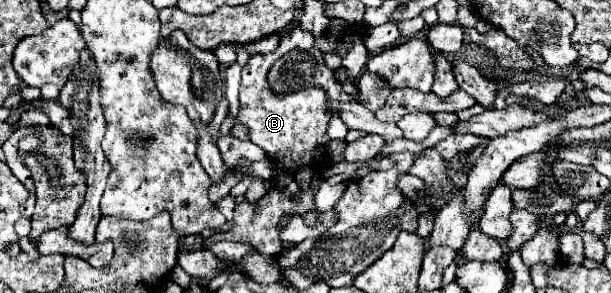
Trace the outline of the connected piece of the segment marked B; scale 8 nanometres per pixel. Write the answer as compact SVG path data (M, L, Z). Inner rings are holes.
M292 26L288 36L280 40L280 46L272 54L254 54L250 56L248 64L242 68L242 82L240 82L240 108L236 122L248 126L250 140L258 144L270 160L276 164L276 176L274 176L274 188L262 196L258 206L252 206L248 202L238 204L234 210L234 222L226 232L216 232L210 242L214 240L234 240L252 244L262 254L276 254L282 252L284 246L278 238L276 224L280 218L294 210L294 216L304 216L308 210L314 210L314 198L308 192L310 178L320 174L324 158L326 158L326 126L330 120L330 110L326 110L326 94L322 88L304 88L300 92L284 92L274 94L266 82L266 72L270 70L270 64L278 56L284 56L286 52L298 48L298 50L310 50L314 44L314 38L310 38L308 32L302 32L298 26Z

